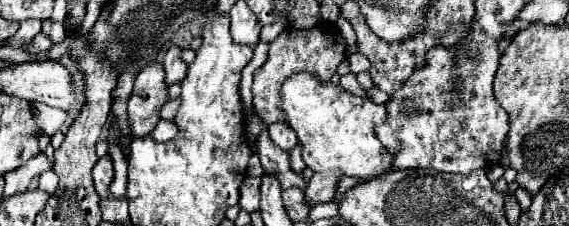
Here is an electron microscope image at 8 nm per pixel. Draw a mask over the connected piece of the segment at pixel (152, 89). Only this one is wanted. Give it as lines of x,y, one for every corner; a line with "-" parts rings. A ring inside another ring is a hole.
146,65
134,79
134,89
128,99
128,119
134,137
146,137
160,121
158,111
168,101
164,85
164,67

